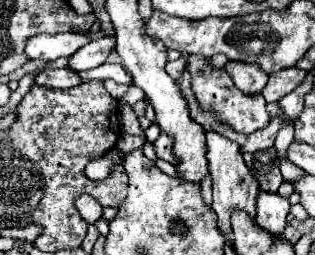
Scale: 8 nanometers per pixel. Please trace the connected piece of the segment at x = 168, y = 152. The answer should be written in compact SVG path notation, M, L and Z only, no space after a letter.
M160 132L160 136L158 136L158 140L154 142L154 148L156 148L156 154L158 154L158 158L162 158L162 160L166 160L166 162L170 162L170 164L178 164L178 160L176 160L176 156L174 156L174 152L172 152L172 138L166 134L166 132Z

